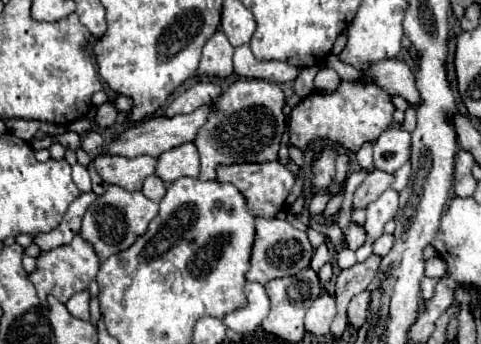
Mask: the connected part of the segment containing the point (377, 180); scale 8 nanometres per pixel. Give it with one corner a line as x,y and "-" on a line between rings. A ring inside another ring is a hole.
375,171
371,175
367,175
367,179
357,187
355,195
353,195
353,207
367,207
371,201
375,201
393,181
393,175
383,173
383,171

